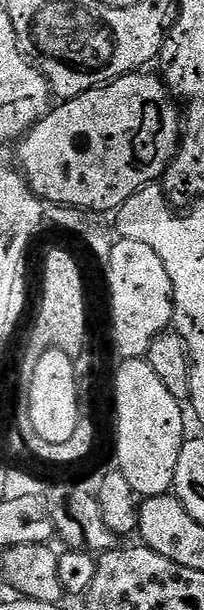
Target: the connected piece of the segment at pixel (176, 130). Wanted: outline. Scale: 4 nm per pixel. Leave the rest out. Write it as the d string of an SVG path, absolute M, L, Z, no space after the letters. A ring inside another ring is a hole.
M144 70L131 72L100 88L86 90L86 94L78 94L73 100L57 103L19 141L19 171L41 200L112 214L124 205L130 194L163 177L180 147L182 112L163 79L148 74Z

